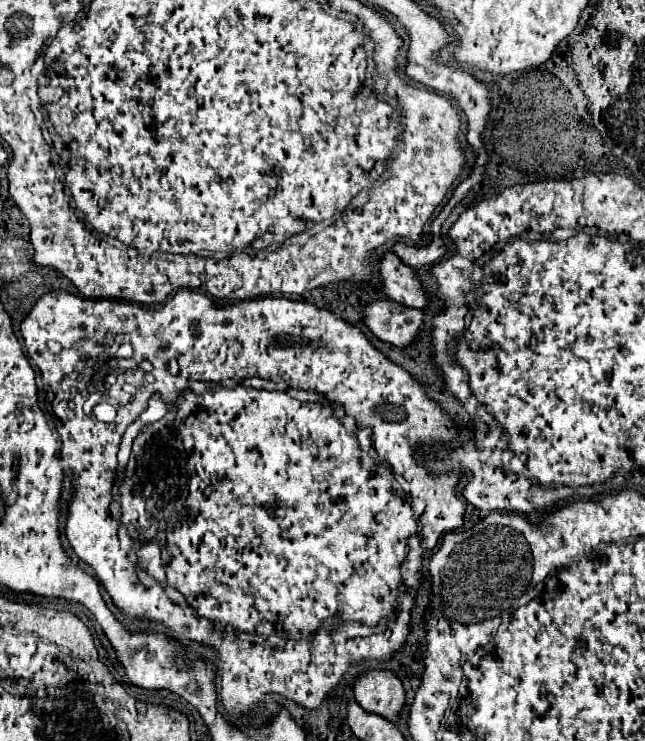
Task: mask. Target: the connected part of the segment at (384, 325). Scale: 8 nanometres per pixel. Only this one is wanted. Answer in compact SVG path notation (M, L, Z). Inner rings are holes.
M380 300L366 306L364 322L380 340L398 348L408 348L420 338L420 330L424 328L424 312L406 308L392 300Z

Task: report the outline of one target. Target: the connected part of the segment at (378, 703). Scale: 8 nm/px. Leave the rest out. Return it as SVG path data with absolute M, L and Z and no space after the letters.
M390 670L362 674L356 680L354 696L366 712L392 720L392 724L398 722L406 702L406 692L402 688L402 682Z

